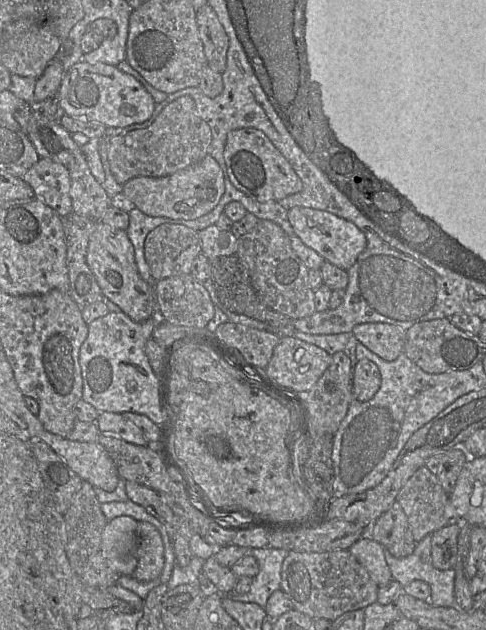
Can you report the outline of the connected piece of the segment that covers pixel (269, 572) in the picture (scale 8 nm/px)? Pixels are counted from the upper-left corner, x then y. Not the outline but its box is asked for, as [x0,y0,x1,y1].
[227,546,288,608]

